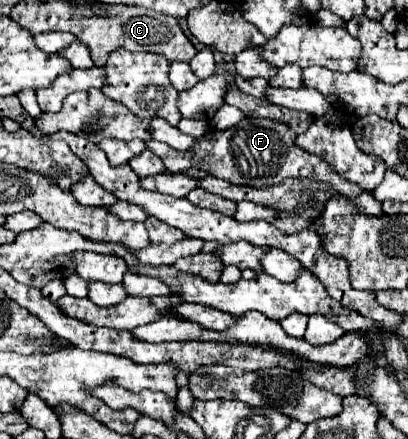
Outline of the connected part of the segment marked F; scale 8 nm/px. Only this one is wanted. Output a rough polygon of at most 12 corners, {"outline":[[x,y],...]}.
{"outline":[[246,117],[188,151],[148,141],[170,173],[196,167],[246,187],[284,179],[360,185],[296,145],[284,123]]}

